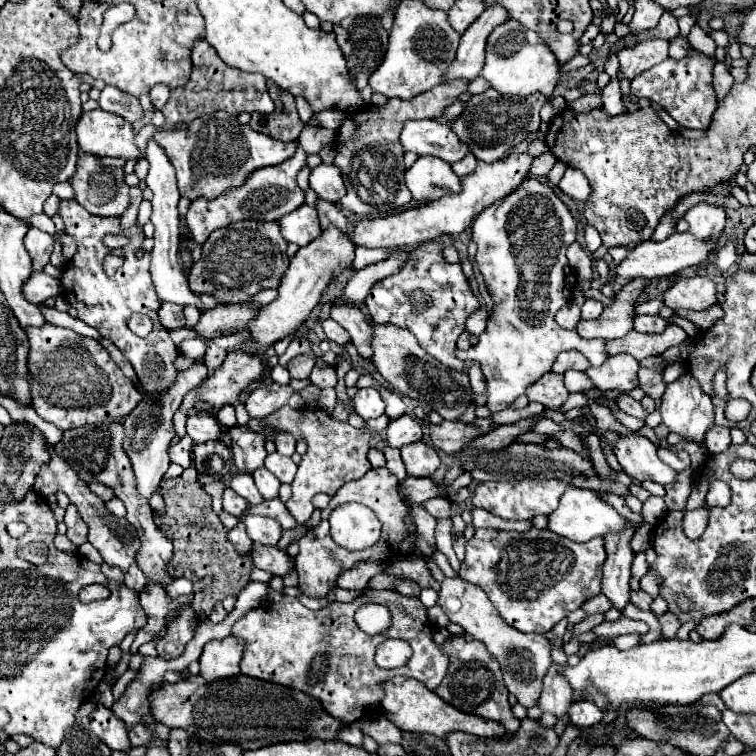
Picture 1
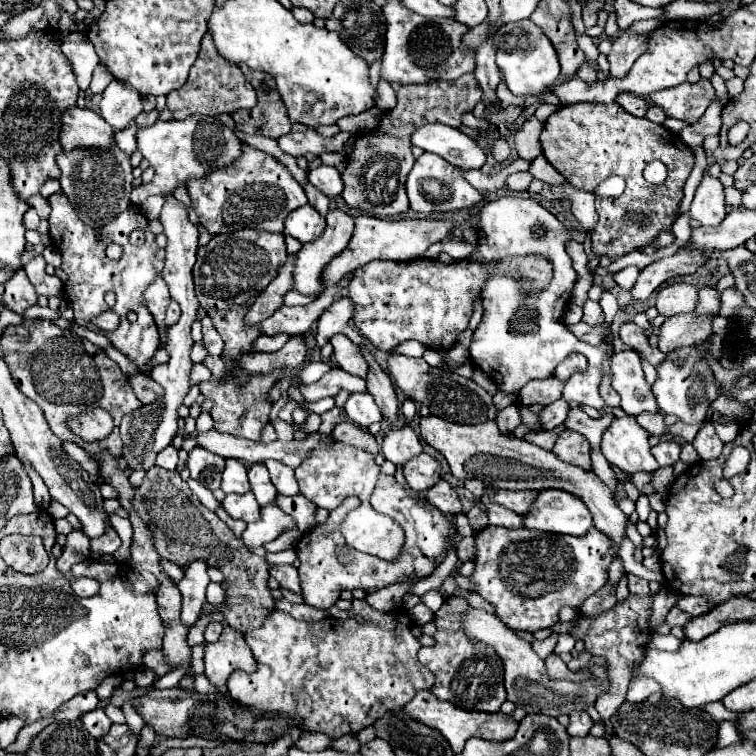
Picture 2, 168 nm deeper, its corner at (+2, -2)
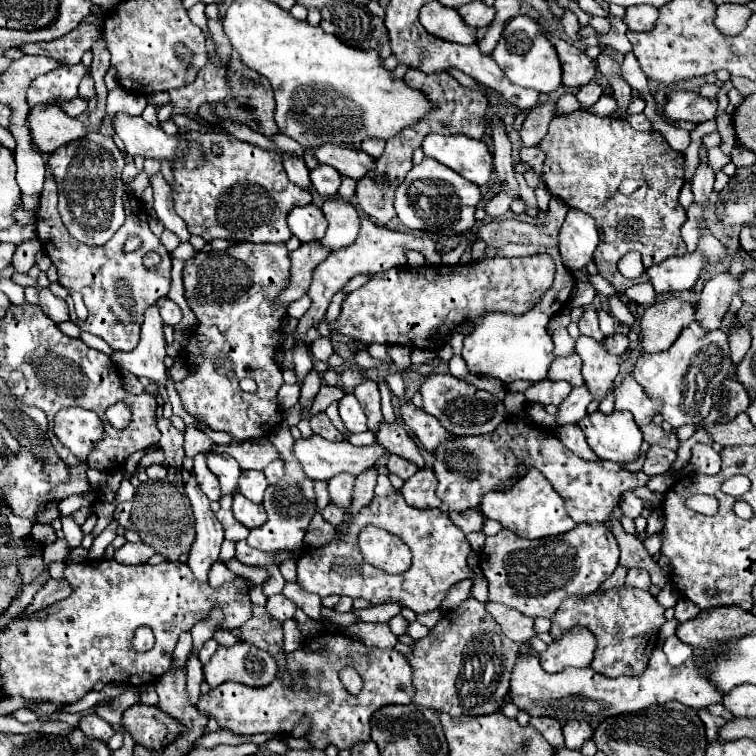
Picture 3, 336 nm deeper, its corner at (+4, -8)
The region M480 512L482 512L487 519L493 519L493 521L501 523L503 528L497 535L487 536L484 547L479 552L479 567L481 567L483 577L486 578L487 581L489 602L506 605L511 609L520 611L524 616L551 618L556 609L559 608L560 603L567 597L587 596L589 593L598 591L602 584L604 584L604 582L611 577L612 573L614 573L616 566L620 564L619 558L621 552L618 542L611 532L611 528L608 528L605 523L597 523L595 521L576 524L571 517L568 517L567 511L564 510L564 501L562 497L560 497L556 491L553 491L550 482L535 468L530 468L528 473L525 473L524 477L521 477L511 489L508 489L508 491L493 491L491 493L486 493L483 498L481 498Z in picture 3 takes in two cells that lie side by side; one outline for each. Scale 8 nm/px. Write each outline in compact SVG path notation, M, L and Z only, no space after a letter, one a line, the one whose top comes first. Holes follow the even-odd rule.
M530 468L508 491L493 491L481 498L480 512L487 519L502 524L520 538L534 540L564 534L576 527L576 522L564 510L564 501L540 471Z
M580 523L564 534L534 540L520 538L503 528L497 535L485 539L484 547L479 552L479 567L487 581L489 602L506 605L527 617L551 618L567 597L587 596L598 591L620 564L620 554L618 542L605 523Z

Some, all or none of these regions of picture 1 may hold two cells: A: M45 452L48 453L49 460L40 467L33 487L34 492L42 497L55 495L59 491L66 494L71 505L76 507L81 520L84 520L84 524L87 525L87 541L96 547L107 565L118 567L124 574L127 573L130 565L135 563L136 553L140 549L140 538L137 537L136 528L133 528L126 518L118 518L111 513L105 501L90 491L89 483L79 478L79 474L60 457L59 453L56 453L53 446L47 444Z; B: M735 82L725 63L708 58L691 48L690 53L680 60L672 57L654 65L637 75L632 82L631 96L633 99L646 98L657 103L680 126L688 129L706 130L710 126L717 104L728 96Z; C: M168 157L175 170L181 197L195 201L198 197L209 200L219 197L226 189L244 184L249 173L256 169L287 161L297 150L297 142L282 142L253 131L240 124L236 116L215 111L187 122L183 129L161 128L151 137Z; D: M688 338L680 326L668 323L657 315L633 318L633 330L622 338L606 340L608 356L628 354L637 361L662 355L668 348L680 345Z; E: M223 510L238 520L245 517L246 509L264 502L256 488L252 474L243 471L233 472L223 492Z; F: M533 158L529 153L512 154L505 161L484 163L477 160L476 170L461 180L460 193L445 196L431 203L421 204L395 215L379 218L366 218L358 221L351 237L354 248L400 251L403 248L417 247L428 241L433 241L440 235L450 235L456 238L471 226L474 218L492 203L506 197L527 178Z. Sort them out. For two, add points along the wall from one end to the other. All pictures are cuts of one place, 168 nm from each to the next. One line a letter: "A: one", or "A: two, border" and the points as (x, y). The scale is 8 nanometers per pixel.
A: one
B: two, border (716, 63), (712, 67), (712, 86), (717, 103)
C: one
D: two, border (669, 323), (659, 333), (644, 333), (633, 330)
E: two, border (227, 485), (239, 494), (251, 505)
F: one

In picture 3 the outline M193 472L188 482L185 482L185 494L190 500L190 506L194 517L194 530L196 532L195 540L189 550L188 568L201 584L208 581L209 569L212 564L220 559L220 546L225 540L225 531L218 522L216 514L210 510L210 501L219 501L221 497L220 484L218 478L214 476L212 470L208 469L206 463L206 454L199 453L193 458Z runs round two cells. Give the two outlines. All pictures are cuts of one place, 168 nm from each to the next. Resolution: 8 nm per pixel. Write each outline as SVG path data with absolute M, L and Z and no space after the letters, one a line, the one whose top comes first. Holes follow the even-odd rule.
M199 453L193 458L193 474L196 476L199 487L204 492L204 496L210 501L219 501L221 497L220 484L218 478L214 476L212 470L208 469L206 454Z
M193 473L185 482L185 494L190 500L196 532L187 564L196 580L203 584L208 581L208 570L212 564L220 559L220 546L225 540L225 531L216 514L210 510L210 500L204 496Z

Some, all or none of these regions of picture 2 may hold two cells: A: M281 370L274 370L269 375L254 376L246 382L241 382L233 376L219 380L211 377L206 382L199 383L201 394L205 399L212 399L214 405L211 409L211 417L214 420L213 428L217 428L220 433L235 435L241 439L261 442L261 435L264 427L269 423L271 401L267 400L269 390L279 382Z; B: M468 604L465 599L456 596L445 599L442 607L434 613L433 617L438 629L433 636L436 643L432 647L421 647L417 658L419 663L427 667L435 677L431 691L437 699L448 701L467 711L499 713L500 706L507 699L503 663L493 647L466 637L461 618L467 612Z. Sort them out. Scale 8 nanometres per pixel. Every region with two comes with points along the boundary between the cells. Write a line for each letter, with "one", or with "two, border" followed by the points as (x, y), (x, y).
A: one
B: one

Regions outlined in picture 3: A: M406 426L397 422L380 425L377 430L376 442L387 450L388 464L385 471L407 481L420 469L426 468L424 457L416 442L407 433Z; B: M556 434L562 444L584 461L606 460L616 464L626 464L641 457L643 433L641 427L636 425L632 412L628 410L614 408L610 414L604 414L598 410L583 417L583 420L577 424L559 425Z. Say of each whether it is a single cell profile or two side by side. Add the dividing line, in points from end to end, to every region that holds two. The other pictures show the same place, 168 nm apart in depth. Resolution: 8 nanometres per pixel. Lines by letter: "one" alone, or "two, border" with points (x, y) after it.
A: two, border (388, 455), (392, 453), (402, 456), (409, 460), (418, 470)
B: two, border (577, 424), (589, 448), (600, 460)

